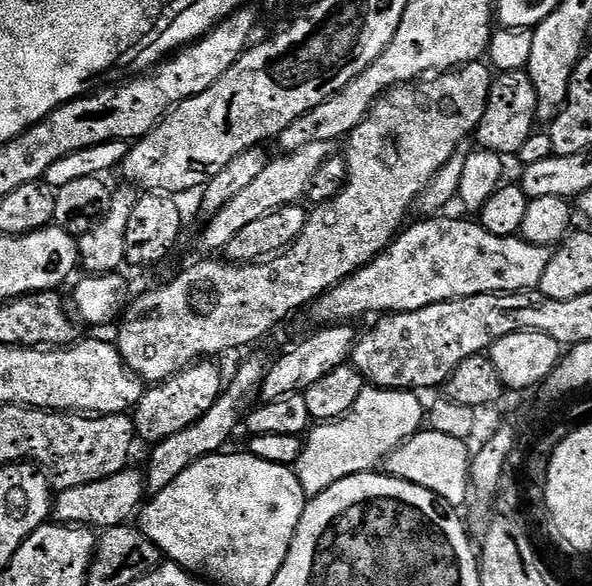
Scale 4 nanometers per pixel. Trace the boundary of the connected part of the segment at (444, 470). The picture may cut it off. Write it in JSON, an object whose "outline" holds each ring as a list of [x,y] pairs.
{"outline":[[[423,429],[417,431],[411,439],[405,439],[397,449],[388,456],[384,464],[385,474],[408,481],[412,485],[420,485],[420,489],[428,489],[449,503],[451,507],[461,508],[461,503],[471,498],[470,483],[471,448],[467,440],[448,437],[448,433]]]}

